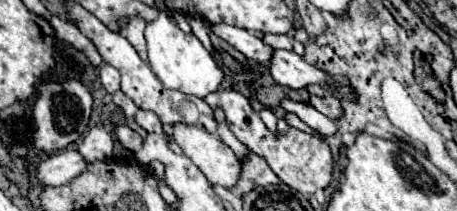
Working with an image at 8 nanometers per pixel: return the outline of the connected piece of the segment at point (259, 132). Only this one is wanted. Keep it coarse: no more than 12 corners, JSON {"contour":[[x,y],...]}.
{"contour":[[232,89],[204,101],[294,191],[332,181],[332,155],[318,135],[272,135]]}

